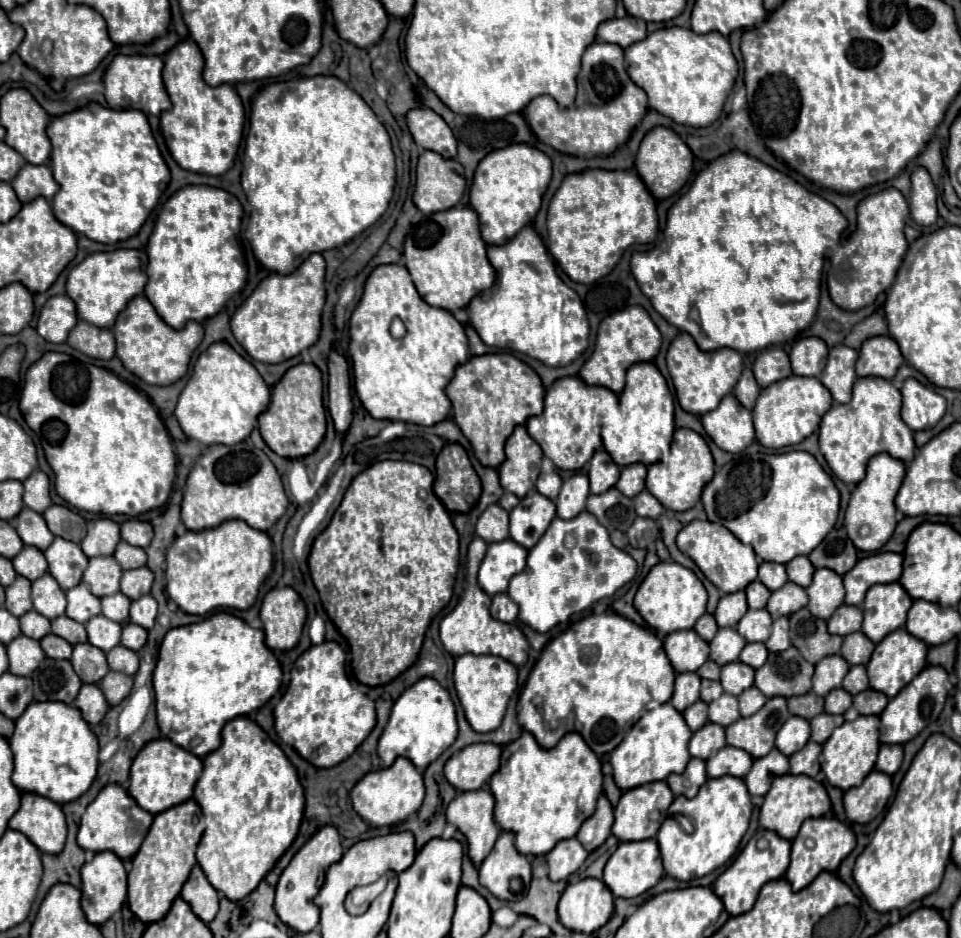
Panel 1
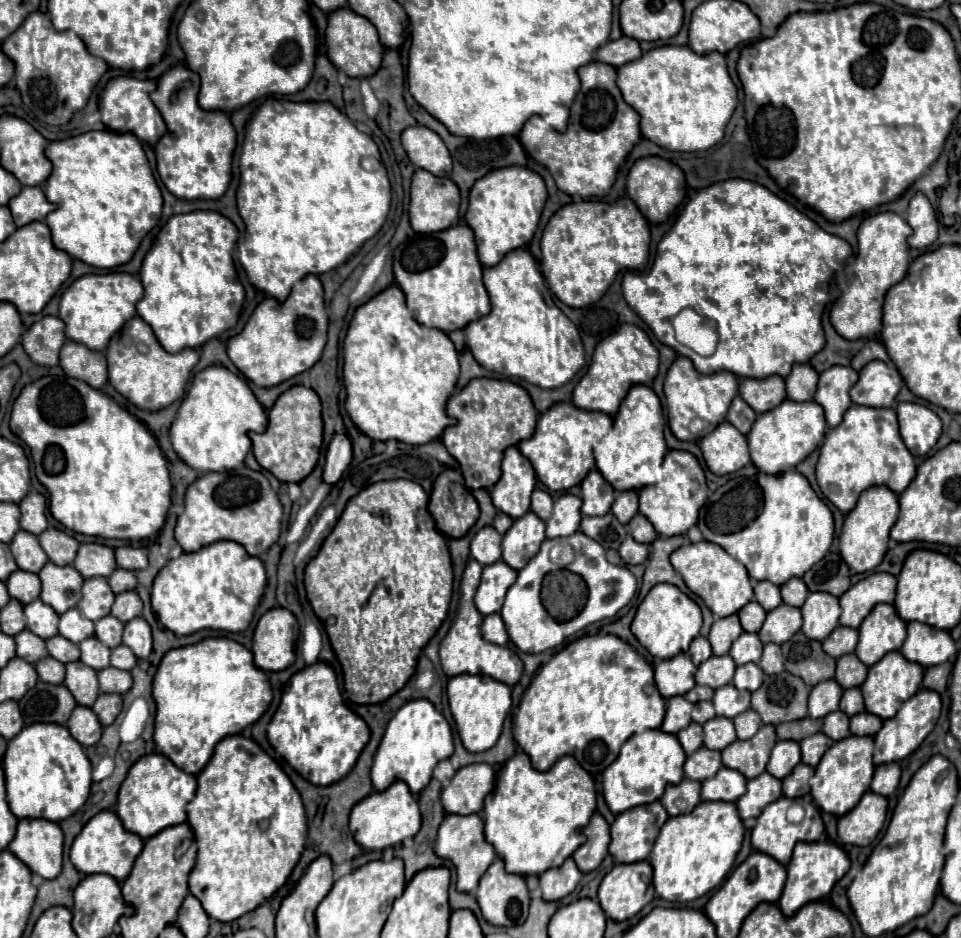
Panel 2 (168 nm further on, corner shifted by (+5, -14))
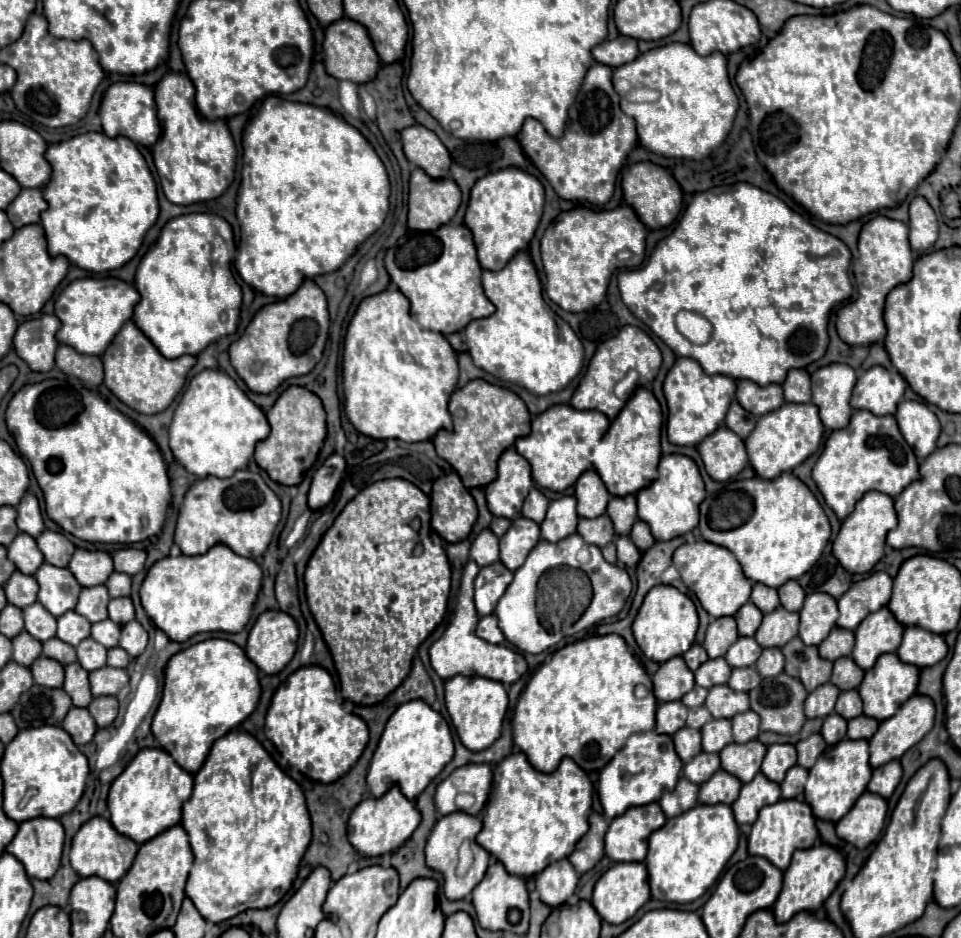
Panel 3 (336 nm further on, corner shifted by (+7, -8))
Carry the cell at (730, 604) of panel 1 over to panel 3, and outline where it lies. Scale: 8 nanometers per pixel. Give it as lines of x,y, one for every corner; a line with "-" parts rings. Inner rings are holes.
722,616
722,618
712,620
706,630
706,640
704,640
708,656
710,658
724,656
726,650
730,648
730,642
734,642
734,638
738,638
734,616

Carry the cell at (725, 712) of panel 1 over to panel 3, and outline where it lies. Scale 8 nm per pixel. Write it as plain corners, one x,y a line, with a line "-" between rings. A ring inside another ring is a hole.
714,718
702,728
702,750
706,752
720,752
732,740
732,724
726,718

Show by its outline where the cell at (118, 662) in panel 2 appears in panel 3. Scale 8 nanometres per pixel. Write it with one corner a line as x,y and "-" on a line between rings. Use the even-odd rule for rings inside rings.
114,646
108,650
108,666
126,668
128,664
130,664
130,656
126,654
126,650
122,650
120,646

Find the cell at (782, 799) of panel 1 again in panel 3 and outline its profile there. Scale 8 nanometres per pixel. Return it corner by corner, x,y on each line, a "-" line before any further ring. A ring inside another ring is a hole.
796,798
792,800
778,800
776,804
764,806
758,814
758,820
752,824
752,832
748,836
748,852
752,856
768,858
774,866
780,870
786,870
790,864
792,852
798,848
810,848
818,842
818,828
816,818
812,814
812,808
806,802
800,802

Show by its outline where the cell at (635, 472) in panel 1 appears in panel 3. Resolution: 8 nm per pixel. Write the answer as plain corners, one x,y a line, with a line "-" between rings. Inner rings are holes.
614,496
608,502
606,514
612,518
616,534
630,534
630,526
636,522
636,496

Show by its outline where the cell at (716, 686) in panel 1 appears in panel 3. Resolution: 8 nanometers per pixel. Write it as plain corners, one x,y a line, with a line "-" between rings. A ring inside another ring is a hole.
698,706
698,708
690,708
690,710
688,710
688,720
686,720
686,724
688,724
690,728
698,728
698,730
700,730
710,718
712,718
712,716
710,716
708,708
706,708
706,706

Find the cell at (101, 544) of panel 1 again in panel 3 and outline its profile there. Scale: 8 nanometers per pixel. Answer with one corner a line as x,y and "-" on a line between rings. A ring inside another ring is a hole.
76,548
68,568
76,576
76,580
82,586
96,586
104,584
106,578
114,572
112,556
104,550
86,550
86,548

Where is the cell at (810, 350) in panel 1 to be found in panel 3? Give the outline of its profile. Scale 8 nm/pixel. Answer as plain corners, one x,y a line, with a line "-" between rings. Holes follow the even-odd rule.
804,368
790,370
782,388
786,402
810,402
810,374

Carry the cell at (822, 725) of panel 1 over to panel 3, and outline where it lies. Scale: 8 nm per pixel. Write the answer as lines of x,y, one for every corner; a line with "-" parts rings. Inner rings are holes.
812,734
806,740
800,740
796,744
798,750
798,764
804,768
812,768
816,758
822,754
822,750
826,748
826,742
822,738
822,734

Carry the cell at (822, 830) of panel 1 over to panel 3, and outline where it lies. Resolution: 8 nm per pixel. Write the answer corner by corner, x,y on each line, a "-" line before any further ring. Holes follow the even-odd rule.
818,844
812,848
796,850
792,854
792,862
784,872
784,886
774,902
774,916
778,922
788,922
796,912
816,912
824,900
832,894
836,884
842,880
846,872
846,862
844,856
830,844

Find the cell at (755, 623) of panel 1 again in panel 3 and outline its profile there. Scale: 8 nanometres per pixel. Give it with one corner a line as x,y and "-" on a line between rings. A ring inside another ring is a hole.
740,636
730,646
724,658
732,668
740,668
740,666
752,666
760,658
760,654
762,654
762,648
752,636

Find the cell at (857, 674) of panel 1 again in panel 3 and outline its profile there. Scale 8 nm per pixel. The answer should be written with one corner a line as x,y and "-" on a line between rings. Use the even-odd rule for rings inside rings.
858,690
840,692
838,702
836,702
836,714
842,714
842,718
846,718
846,720
862,714
862,698
860,698

